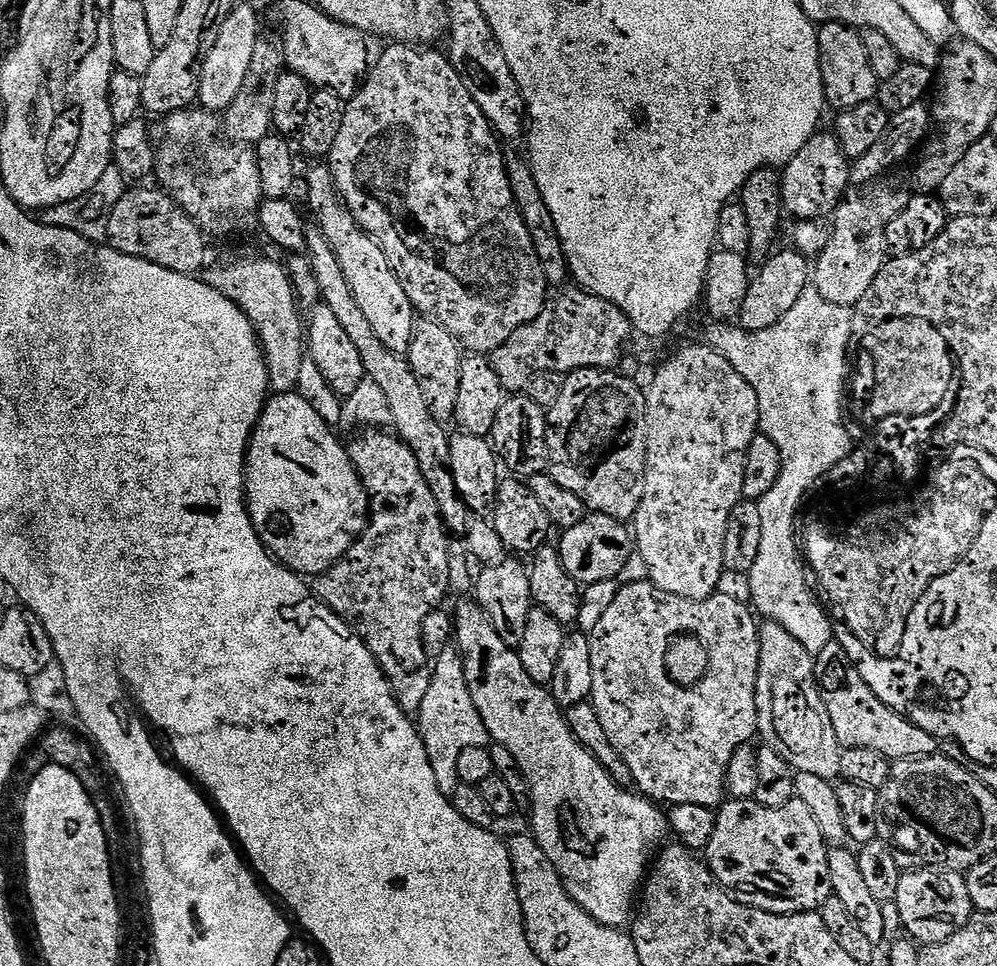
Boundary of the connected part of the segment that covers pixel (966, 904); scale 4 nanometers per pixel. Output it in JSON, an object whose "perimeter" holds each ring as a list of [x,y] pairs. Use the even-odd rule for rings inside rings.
{"perimeter":[[[913,867],[901,871],[894,907],[900,915],[901,926],[909,932],[905,933],[924,946],[946,942],[946,938],[958,934],[974,914],[967,879],[961,873],[939,868]]]}

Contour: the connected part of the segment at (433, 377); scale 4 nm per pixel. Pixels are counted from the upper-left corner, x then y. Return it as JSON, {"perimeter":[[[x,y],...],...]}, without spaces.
{"perimeter":[[[417,319],[406,362],[414,370],[414,378],[418,378],[418,386],[422,386],[422,394],[426,397],[426,406],[430,406],[430,414],[434,414],[439,424],[447,425],[458,410],[458,390],[462,383],[464,357],[462,346],[454,334],[446,330],[446,326],[436,320]]]}

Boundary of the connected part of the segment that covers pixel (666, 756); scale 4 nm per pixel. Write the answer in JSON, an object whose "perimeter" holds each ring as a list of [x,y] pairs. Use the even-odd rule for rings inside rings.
{"perimeter":[[[648,580],[626,584],[620,587],[618,598],[614,598],[614,603],[606,610],[606,614],[602,614],[601,621],[598,622],[598,626],[594,626],[590,634],[592,643],[590,660],[593,663],[593,690],[590,703],[594,706],[594,710],[598,710],[598,718],[602,721],[602,727],[606,729],[606,735],[614,745],[614,750],[618,750],[618,754],[622,754],[622,762],[630,766],[630,774],[634,774],[635,787],[649,800],[661,806],[691,802],[694,806],[719,809],[728,796],[730,760],[744,744],[753,743],[760,727],[756,705],[760,666],[760,624],[747,603],[744,605],[742,601],[735,600],[732,596],[720,595],[713,594],[705,600],[691,600],[678,598],[678,594],[670,594]]]}

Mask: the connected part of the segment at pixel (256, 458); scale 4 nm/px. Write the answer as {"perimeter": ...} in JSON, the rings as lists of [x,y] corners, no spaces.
{"perimeter":[[[299,391],[280,392],[271,397],[268,403],[264,405],[260,421],[256,423],[256,428],[252,431],[252,441],[248,443],[248,456],[244,459],[244,499],[248,505],[248,513],[252,519],[254,530],[260,536],[260,540],[267,546],[269,552],[284,565],[285,568],[299,574],[304,578],[315,578],[320,576],[326,570],[330,570],[330,566],[334,566],[344,557],[346,550],[350,550],[350,546],[355,540],[364,533],[364,529],[368,527],[368,517],[370,509],[368,507],[368,491],[364,488],[364,483],[360,481],[360,476],[356,473],[355,466],[352,465],[352,459],[348,456],[348,449],[345,441],[340,441],[338,437],[332,433],[330,425],[324,421],[323,411],[320,408],[310,406],[310,402],[306,402],[306,398],[302,398]]]}

